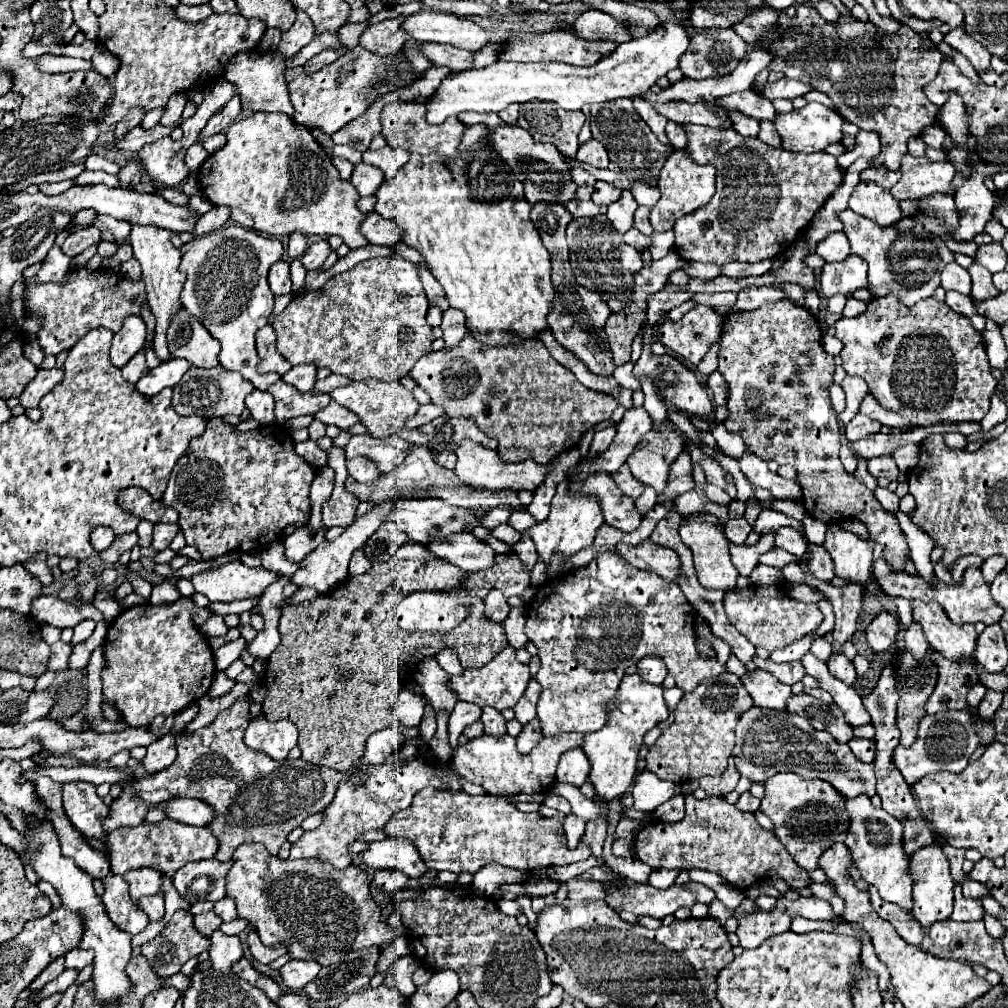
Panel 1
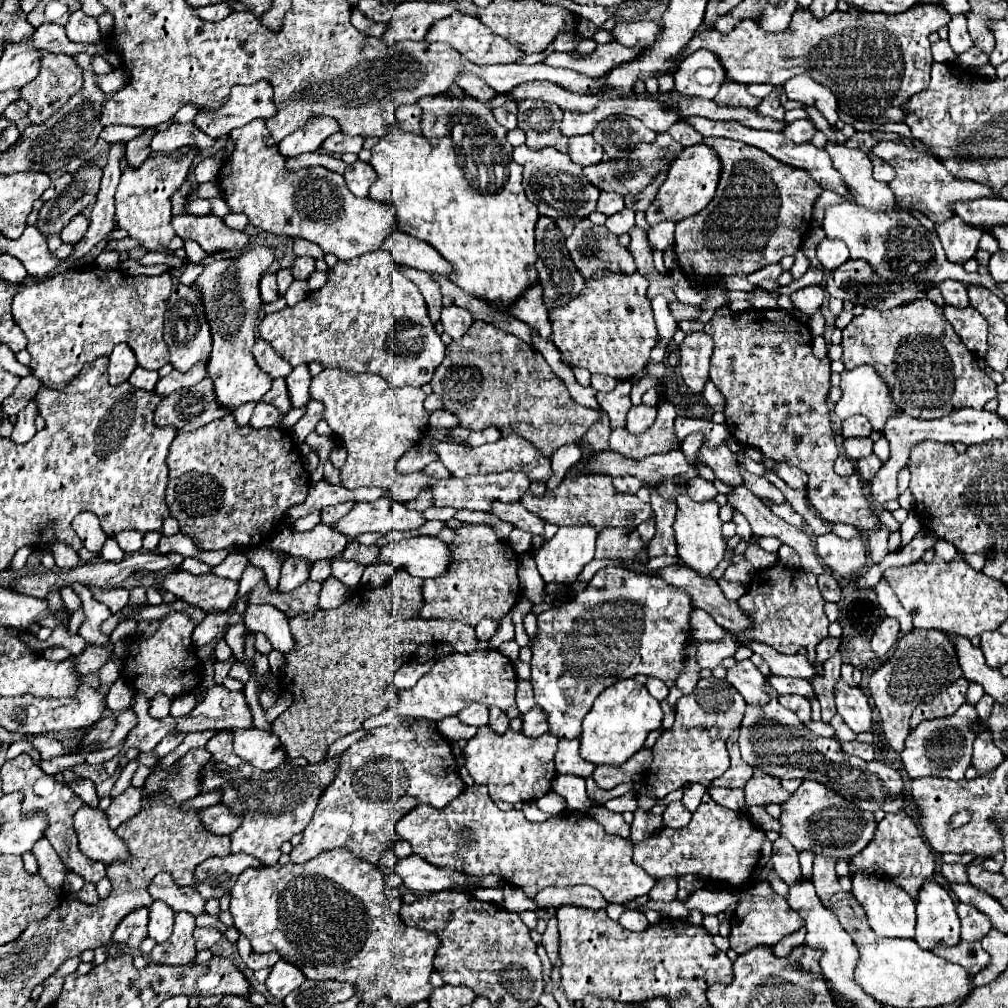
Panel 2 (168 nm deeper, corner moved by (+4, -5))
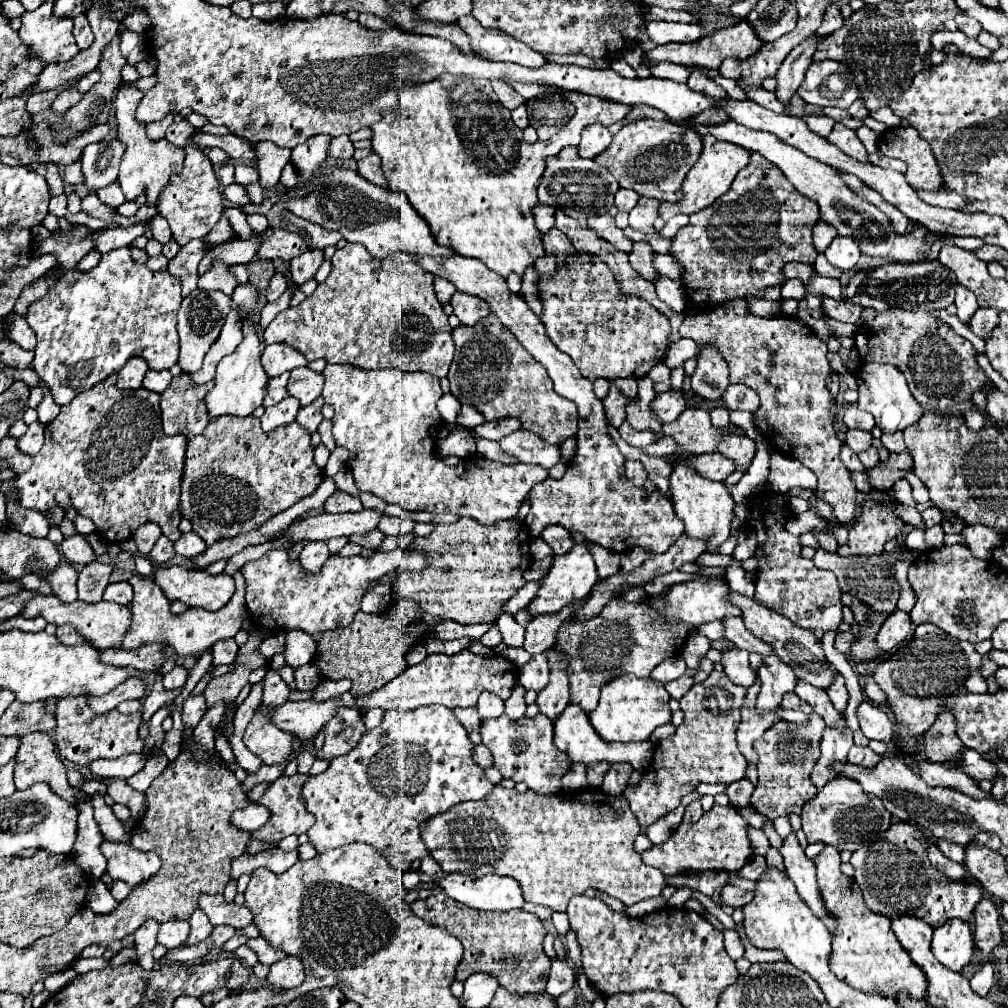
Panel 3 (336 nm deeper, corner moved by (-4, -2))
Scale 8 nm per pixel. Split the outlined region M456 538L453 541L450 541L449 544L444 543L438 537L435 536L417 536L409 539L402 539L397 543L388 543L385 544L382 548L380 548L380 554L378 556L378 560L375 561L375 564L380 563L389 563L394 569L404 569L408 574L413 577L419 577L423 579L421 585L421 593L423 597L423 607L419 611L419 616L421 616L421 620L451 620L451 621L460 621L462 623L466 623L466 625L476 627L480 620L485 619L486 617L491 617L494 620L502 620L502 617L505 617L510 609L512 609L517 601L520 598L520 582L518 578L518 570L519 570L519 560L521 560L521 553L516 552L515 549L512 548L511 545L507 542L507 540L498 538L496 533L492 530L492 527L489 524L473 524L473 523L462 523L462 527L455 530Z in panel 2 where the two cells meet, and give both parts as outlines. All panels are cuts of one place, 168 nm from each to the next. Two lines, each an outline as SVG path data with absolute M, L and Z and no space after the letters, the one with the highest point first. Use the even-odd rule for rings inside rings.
M462 523L462 527L455 530L456 538L449 542L450 564L449 570L436 579L423 580L421 593L423 607L419 611L421 620L451 620L466 623L476 627L480 620L491 617L502 620L520 598L520 582L518 578L519 560L521 553L516 552L507 540L498 538L489 524Z
M417 536L388 543L380 548L375 564L389 563L413 577L436 579L449 570L449 544L435 536Z

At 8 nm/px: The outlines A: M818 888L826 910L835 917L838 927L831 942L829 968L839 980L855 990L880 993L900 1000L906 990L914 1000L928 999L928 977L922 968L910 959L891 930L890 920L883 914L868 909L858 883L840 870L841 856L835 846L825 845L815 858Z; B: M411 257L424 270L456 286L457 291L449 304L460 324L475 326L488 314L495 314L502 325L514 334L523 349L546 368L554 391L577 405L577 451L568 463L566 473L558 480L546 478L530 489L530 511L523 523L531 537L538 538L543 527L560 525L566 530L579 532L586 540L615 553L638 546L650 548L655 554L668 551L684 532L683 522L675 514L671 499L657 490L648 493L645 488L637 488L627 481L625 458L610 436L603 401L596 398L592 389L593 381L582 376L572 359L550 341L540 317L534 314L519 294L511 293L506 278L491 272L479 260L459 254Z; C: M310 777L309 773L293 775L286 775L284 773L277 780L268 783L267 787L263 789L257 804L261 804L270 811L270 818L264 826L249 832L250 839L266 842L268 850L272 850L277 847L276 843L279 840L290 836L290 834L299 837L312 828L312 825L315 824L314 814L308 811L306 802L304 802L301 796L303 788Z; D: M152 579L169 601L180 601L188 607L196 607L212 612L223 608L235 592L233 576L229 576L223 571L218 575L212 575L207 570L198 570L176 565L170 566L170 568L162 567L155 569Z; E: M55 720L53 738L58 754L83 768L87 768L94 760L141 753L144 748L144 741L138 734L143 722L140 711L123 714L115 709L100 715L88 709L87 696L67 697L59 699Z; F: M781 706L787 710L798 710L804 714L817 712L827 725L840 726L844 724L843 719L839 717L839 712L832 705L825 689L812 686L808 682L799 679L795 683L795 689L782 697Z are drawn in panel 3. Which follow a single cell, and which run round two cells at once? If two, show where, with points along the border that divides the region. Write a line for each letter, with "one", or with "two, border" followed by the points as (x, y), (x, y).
A: one
B: two, border (457, 291), (481, 297), (489, 304), (492, 312)
C: one
D: one
E: one
F: two, border (793, 690), (804, 701), (814, 711)

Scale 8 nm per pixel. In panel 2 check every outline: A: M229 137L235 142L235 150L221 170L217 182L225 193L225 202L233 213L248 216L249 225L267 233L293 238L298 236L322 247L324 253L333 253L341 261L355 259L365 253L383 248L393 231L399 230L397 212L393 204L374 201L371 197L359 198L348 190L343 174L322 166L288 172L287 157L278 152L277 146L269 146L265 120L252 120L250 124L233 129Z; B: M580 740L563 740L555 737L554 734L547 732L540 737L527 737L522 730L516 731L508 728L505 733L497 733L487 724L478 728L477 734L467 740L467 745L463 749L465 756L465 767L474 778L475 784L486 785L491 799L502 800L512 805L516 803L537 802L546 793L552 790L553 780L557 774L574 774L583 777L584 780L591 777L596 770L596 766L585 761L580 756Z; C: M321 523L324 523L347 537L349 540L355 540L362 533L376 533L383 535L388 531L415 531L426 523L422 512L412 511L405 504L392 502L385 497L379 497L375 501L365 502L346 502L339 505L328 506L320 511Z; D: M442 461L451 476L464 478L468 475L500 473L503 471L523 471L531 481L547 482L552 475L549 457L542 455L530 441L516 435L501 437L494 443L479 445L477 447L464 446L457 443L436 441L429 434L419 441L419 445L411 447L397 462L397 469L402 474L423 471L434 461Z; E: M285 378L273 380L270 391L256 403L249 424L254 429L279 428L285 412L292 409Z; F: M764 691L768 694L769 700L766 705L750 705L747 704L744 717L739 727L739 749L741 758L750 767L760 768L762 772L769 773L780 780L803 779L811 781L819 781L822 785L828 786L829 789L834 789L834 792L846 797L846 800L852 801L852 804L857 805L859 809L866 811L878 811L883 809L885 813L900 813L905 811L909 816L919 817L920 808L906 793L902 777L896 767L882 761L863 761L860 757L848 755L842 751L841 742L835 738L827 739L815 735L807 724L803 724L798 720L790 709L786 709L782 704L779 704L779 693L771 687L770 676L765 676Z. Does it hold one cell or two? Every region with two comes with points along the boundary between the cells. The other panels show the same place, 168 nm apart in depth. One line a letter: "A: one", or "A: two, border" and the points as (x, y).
A: one
B: two, border (559, 738), (553, 755), (553, 762), (557, 773)
C: two, border (354, 503), (344, 516), (330, 525)
D: two, border (419, 445), (429, 446), (438, 455), (439, 459)
E: two, border (261, 401), (264, 400), (284, 412)
F: one

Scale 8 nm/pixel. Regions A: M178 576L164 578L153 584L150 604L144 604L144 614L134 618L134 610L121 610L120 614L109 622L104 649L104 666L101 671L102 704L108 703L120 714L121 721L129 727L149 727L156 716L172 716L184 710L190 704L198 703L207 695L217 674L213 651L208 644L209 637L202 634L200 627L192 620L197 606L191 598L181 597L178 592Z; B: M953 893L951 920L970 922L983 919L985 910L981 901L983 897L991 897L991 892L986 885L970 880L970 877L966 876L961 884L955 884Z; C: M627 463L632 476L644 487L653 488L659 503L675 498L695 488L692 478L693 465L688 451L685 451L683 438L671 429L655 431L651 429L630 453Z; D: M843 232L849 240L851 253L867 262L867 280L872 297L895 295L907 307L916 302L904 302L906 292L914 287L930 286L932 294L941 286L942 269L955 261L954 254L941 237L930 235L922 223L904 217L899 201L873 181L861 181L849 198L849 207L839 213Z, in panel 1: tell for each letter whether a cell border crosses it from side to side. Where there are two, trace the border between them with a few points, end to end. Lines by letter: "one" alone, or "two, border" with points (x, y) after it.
A: two, border (181, 597), (167, 603), (150, 604)
B: two, border (961, 884), (961, 892), (966, 897), (972, 897), (980, 901)
C: two, border (684, 451), (669, 466), (665, 489), (660, 499)
D: two, border (849, 206), (853, 211), (869, 217), (882, 227), (895, 224), (903, 217)

